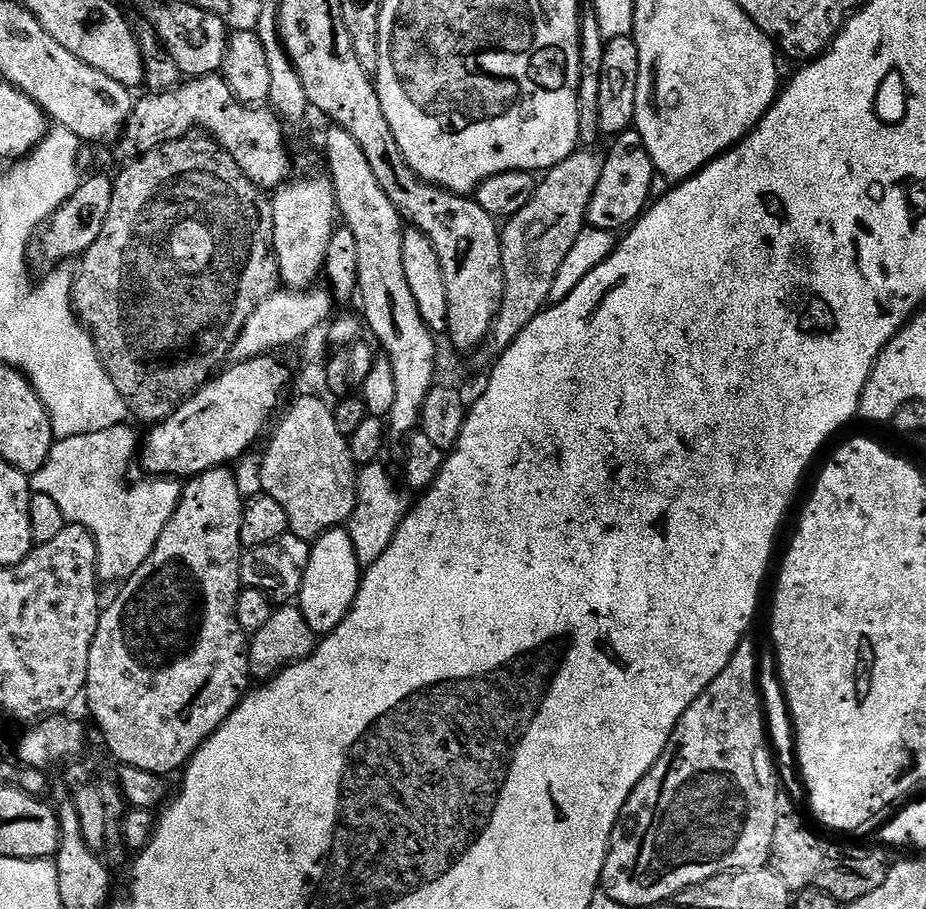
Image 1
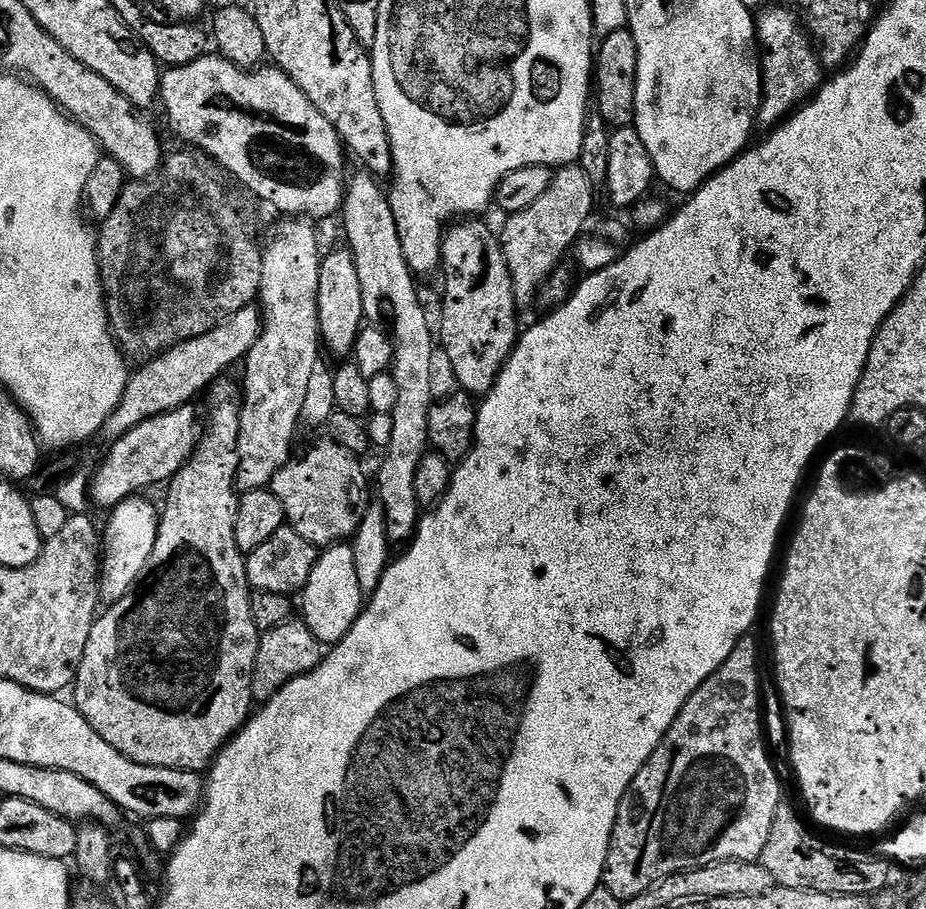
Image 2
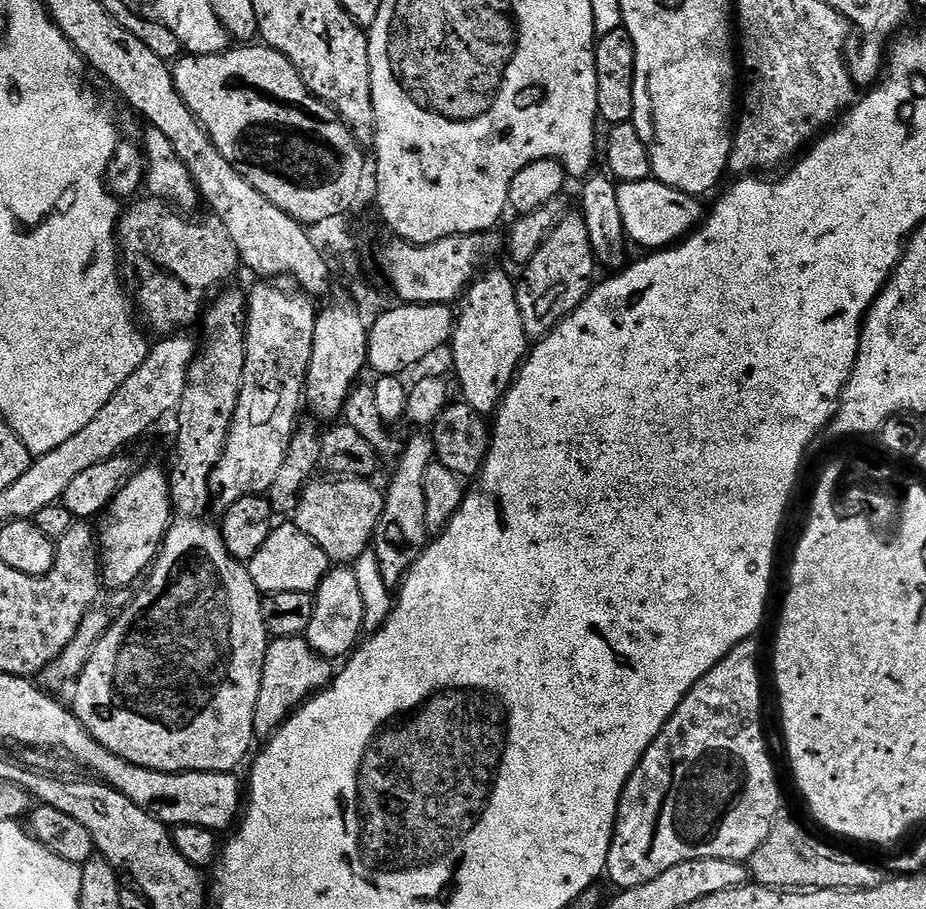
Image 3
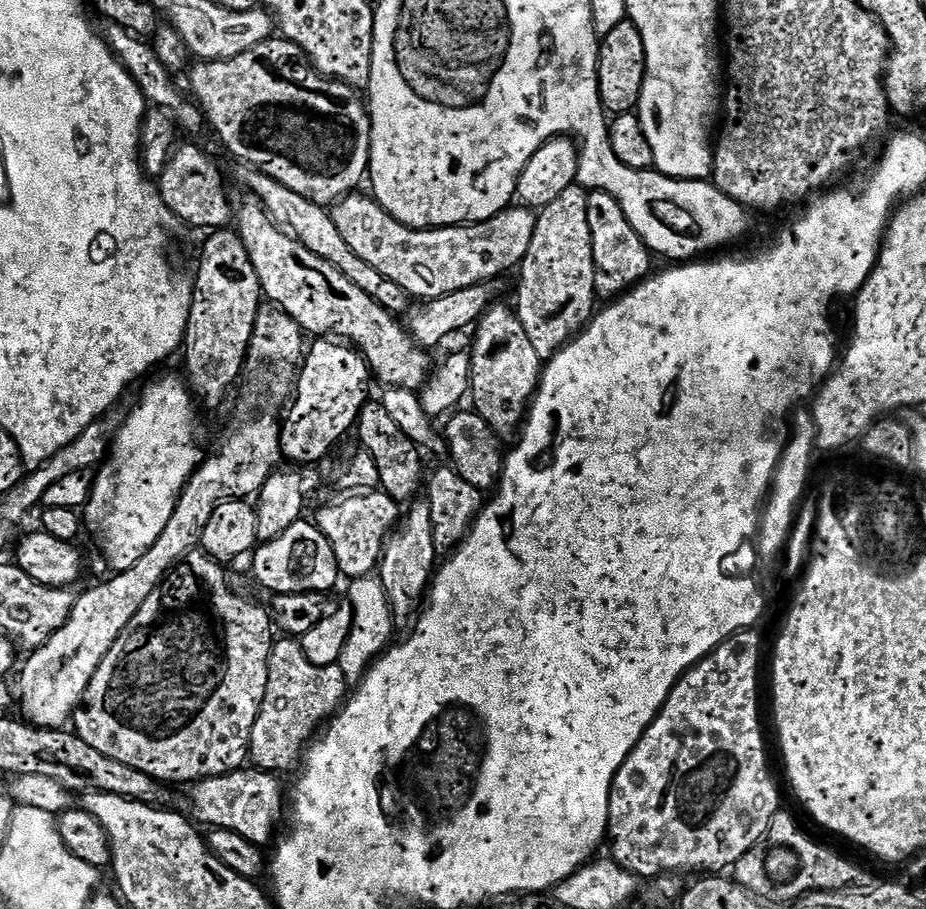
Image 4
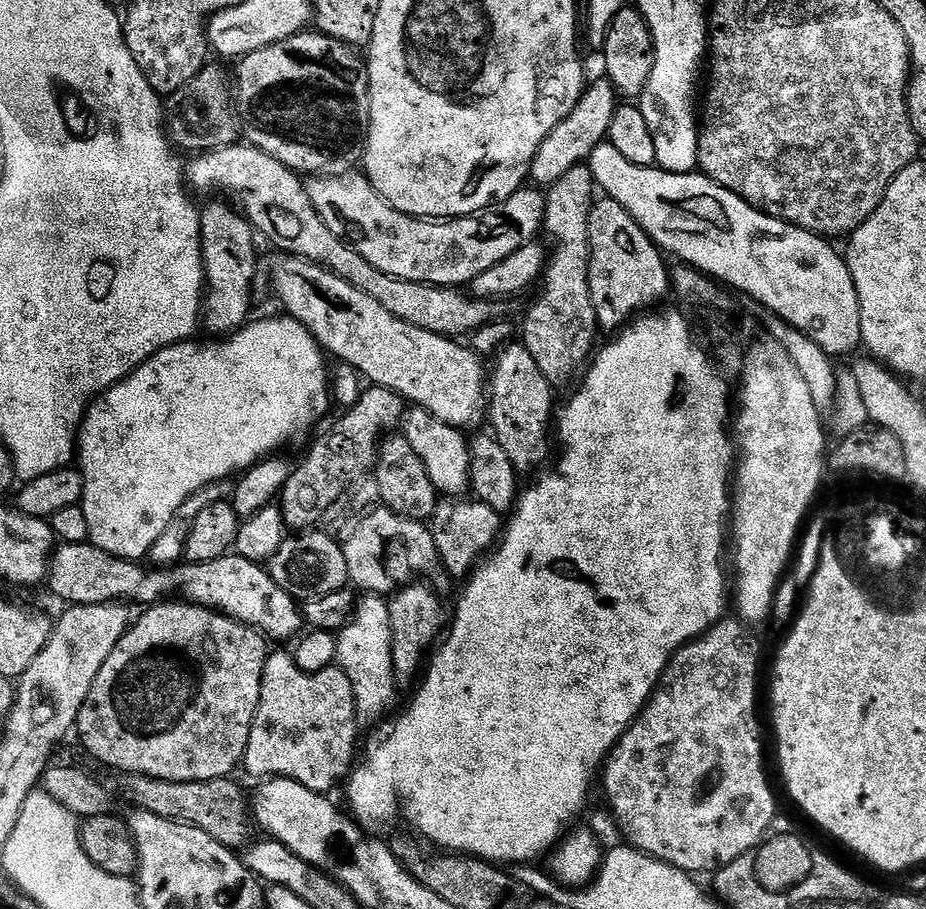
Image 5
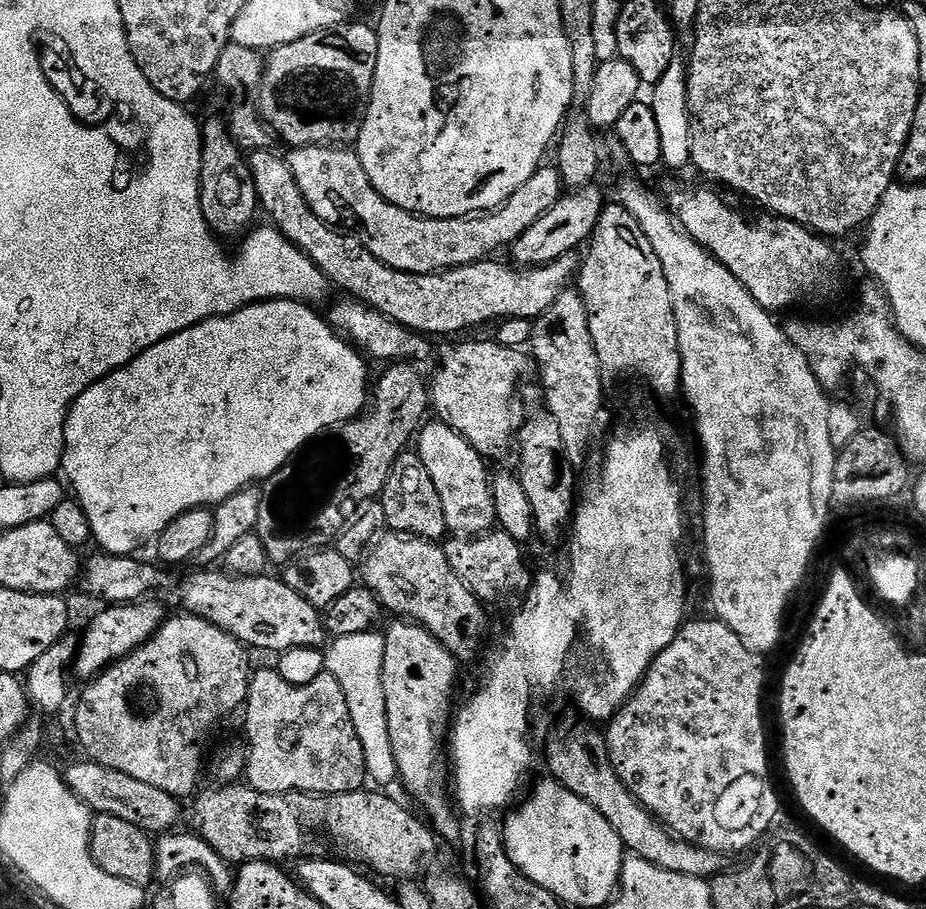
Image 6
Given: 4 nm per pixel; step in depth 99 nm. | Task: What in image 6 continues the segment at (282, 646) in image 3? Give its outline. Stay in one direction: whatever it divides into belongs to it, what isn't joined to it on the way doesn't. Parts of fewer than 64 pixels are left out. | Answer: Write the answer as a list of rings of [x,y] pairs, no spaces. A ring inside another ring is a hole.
[[[275,667],[260,668],[251,673],[248,682],[248,698],[242,709],[244,716],[244,732],[248,735],[246,743],[246,783],[254,790],[265,792],[266,794],[278,794],[283,796],[286,792],[311,792],[313,794],[331,794],[334,792],[359,792],[365,787],[364,782],[369,779],[366,768],[366,754],[363,753],[362,742],[358,738],[358,733],[354,730],[353,719],[350,718],[349,707],[346,706],[346,697],[339,685],[338,678],[325,674],[314,678],[306,686],[294,686],[282,678],[282,674]]]

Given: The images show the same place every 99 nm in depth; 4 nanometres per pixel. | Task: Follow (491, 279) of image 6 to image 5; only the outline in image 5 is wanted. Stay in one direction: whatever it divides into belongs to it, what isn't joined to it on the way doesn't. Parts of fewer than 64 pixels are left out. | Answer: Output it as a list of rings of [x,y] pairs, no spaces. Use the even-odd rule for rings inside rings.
[[[247,142],[193,155],[186,164],[186,184],[193,193],[216,194],[221,188],[225,192],[221,193],[242,209],[253,229],[274,247],[281,248],[281,253],[309,260],[338,274],[338,278],[346,278],[350,286],[362,290],[362,294],[370,294],[370,298],[390,310],[394,318],[402,318],[402,322],[410,322],[410,326],[430,330],[439,336],[464,338],[460,336],[473,334],[501,315],[499,303],[477,300],[468,294],[463,296],[459,287],[440,288],[437,284],[410,282],[394,278],[378,270],[378,266],[370,266],[370,262],[366,262],[366,258],[362,258],[347,240],[338,238],[338,234],[322,222],[318,210],[314,210],[314,202],[310,202],[305,181],[278,162],[278,158],[270,158],[270,154]]]

